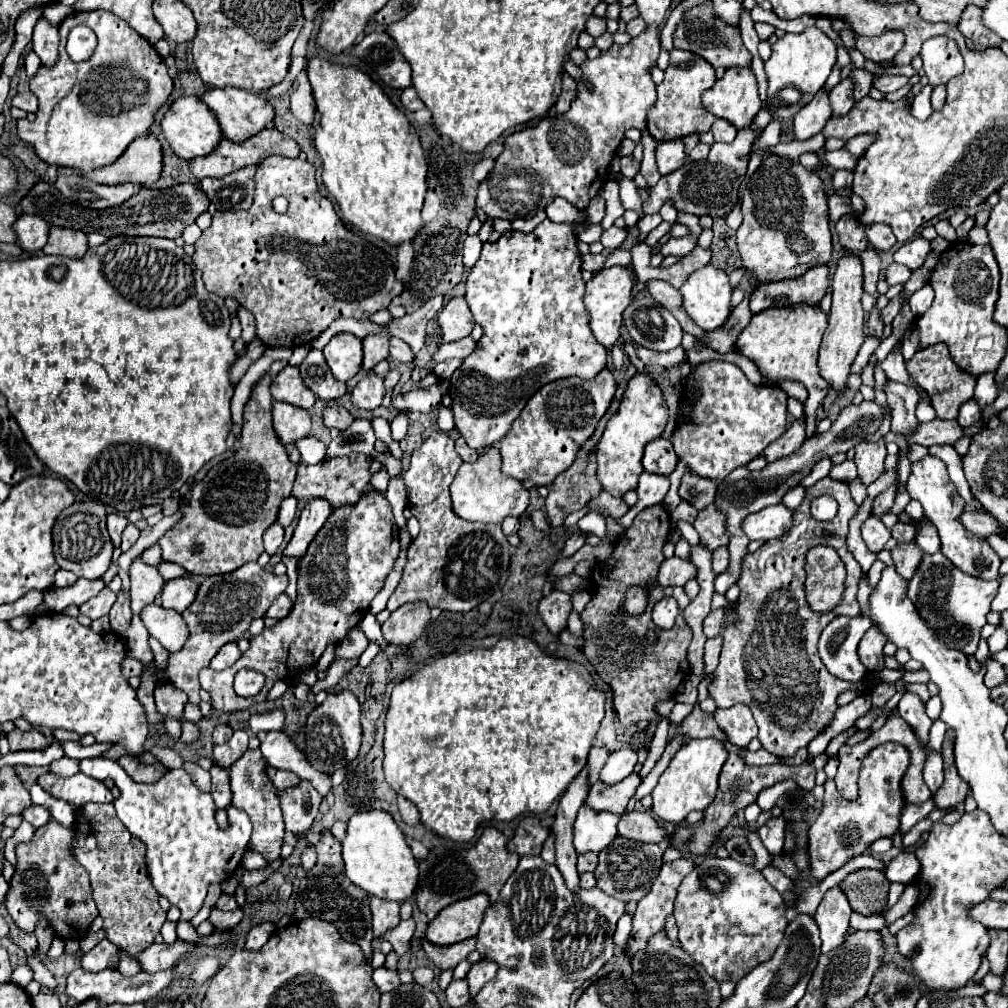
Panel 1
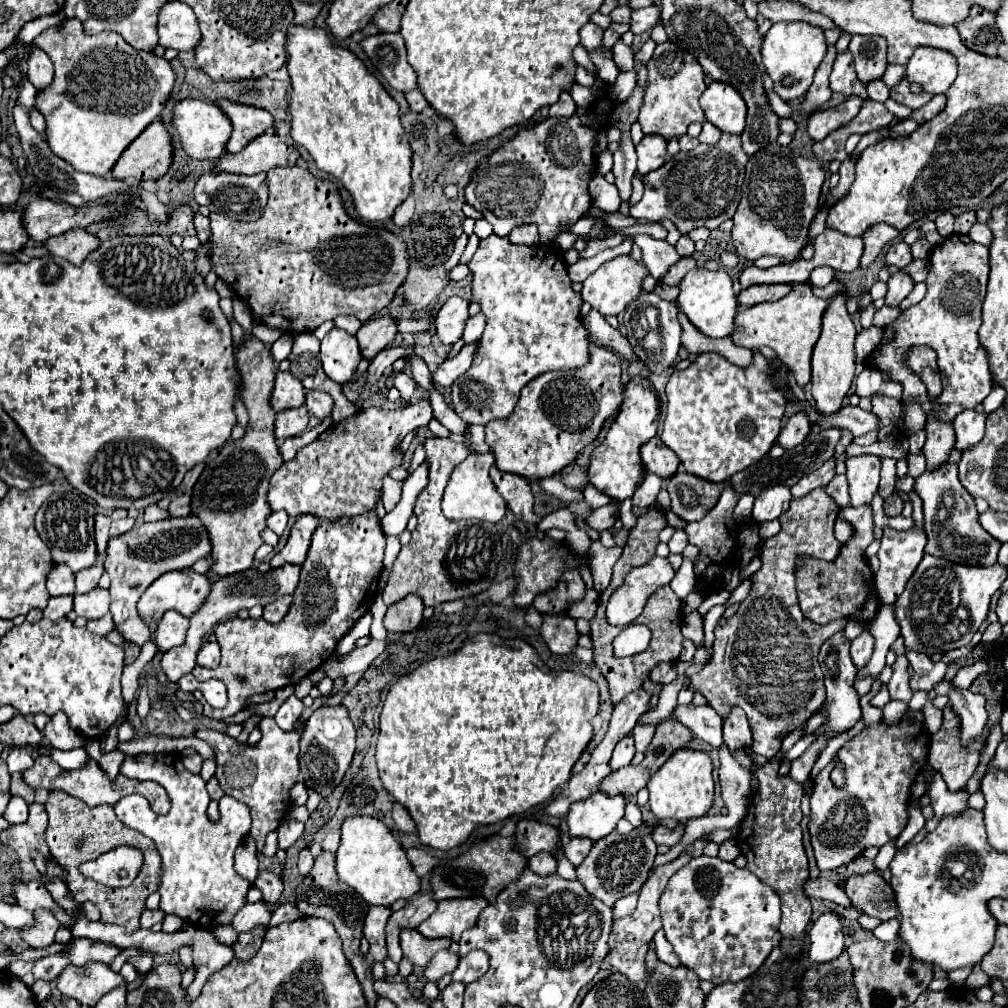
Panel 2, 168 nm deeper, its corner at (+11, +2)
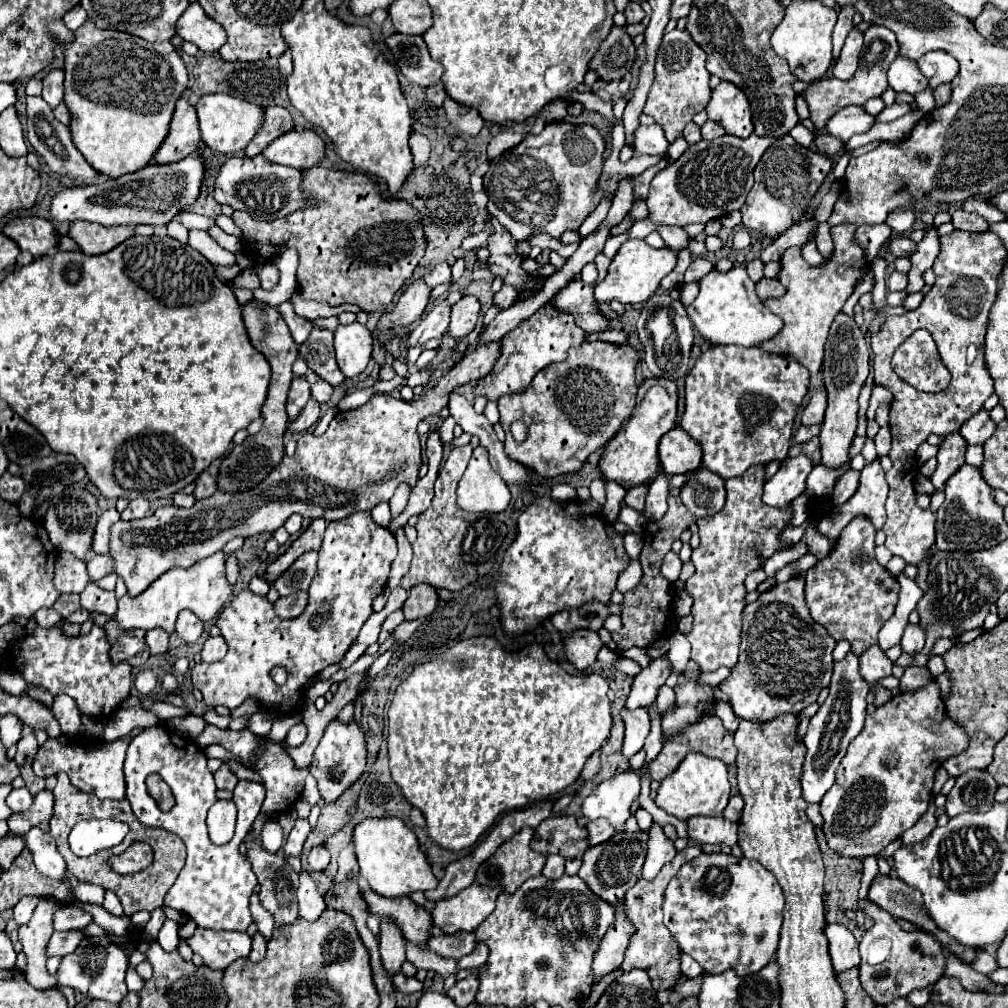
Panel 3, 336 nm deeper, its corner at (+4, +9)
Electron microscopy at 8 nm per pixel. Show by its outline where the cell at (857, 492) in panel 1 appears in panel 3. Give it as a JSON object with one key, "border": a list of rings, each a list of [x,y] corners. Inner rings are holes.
{"border":[[[847,469],[847,471],[835,481],[833,503],[835,503],[835,505],[843,505],[847,499],[851,499],[851,495],[857,491],[857,485],[859,485],[859,471]]]}

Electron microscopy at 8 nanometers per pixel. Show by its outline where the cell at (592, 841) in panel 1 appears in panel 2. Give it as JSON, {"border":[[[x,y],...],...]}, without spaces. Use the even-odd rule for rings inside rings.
{"border":[[[596,792],[588,800],[572,804],[566,820],[570,838],[600,840],[608,836],[624,816],[624,806],[624,796],[608,796],[604,792]]]}

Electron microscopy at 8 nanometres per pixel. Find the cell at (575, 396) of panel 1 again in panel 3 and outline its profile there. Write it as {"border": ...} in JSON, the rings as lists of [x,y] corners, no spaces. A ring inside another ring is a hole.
{"border":[[[585,341],[581,347],[571,349],[563,363],[541,369],[521,395],[499,399],[499,423],[507,433],[505,453],[541,477],[579,471],[587,457],[603,447],[631,415],[637,395],[635,367],[637,353],[631,345]],[[515,421],[527,425],[527,439],[521,443],[513,439],[509,429]]]}

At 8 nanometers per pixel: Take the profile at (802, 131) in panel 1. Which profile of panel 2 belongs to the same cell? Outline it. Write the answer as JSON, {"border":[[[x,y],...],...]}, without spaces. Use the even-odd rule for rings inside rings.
{"border":[[[828,46],[828,54],[824,56],[820,68],[816,70],[814,74],[814,82],[810,86],[810,90],[806,92],[806,100],[802,102],[800,106],[800,112],[816,112],[816,108],[820,104],[826,104],[832,96],[832,90],[830,90],[830,82],[828,82],[828,76],[832,72],[832,64],[834,64],[834,58],[836,58],[836,46]]]}

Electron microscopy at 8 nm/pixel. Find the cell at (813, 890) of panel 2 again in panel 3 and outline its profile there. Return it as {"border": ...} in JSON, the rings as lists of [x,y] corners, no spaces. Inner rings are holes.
{"border":[[[859,899],[857,901],[859,909],[863,915],[875,919],[875,925],[863,933],[863,939],[859,943],[859,951],[869,951],[875,941],[889,941],[891,951],[889,957],[881,963],[869,963],[865,957],[861,959],[859,965],[859,979],[863,989],[871,995],[875,1005],[889,1005],[891,1001],[899,997],[907,997],[915,989],[925,989],[933,985],[943,973],[945,973],[945,949],[935,941],[929,933],[915,929],[915,931],[903,931],[891,915],[887,915],[879,905],[871,903],[869,899]]]}

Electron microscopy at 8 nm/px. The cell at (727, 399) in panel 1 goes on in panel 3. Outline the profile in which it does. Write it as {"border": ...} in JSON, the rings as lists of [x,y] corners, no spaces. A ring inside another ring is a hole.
{"border":[[[715,345],[705,351],[689,375],[685,377],[685,411],[681,429],[703,449],[701,465],[723,479],[743,475],[751,465],[765,465],[769,461],[783,461],[787,457],[793,433],[793,419],[809,385],[809,373],[793,359],[767,353],[759,347]]]}

